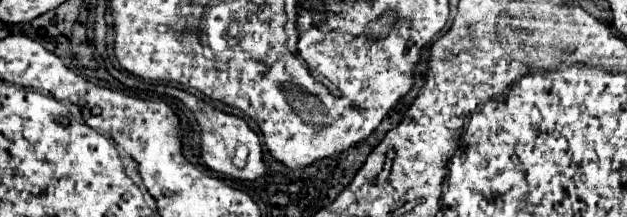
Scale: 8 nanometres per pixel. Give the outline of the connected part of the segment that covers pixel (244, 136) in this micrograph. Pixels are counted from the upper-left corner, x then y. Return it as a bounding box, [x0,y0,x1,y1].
[158,85,266,179]

